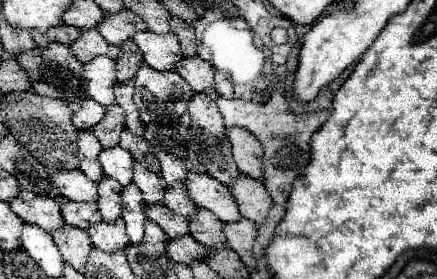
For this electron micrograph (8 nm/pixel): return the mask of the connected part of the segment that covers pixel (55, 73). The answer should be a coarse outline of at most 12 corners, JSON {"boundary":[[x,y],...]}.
{"boundary":[[60,42],[16,58],[38,96],[80,102],[82,64]]}

